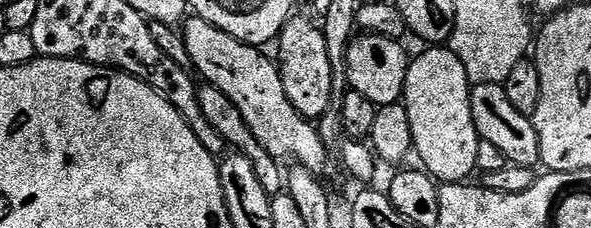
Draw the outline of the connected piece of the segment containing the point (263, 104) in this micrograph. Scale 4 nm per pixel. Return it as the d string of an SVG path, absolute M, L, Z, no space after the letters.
M198 18L182 25L181 35L188 47L191 68L204 76L206 83L215 87L237 106L249 130L260 140L265 150L277 161L295 160L298 167L323 174L327 168L329 147L319 137L319 129L310 119L298 113L293 102L286 97L282 74L274 59L262 56L254 44L242 44L237 38L225 34L217 26Z

